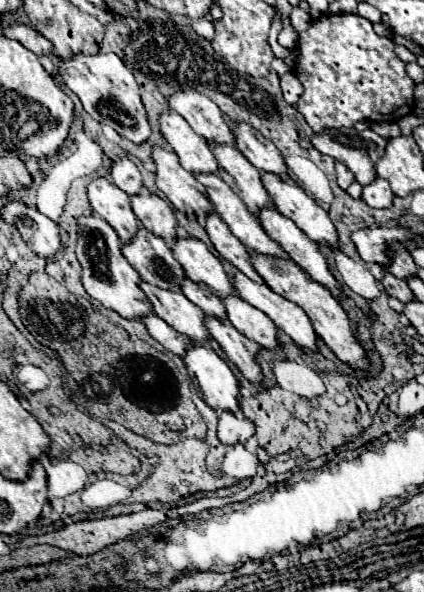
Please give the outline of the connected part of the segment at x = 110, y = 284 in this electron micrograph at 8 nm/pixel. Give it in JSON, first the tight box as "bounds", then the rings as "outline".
{"bounds":[77,215,153,319],"outline":[[[89,215],[79,221],[79,239],[77,239],[77,259],[83,267],[83,287],[97,299],[103,307],[113,309],[125,319],[143,319],[153,313],[153,305],[147,295],[141,291],[141,275],[125,261],[121,253],[121,241],[115,229],[101,217]]]}

